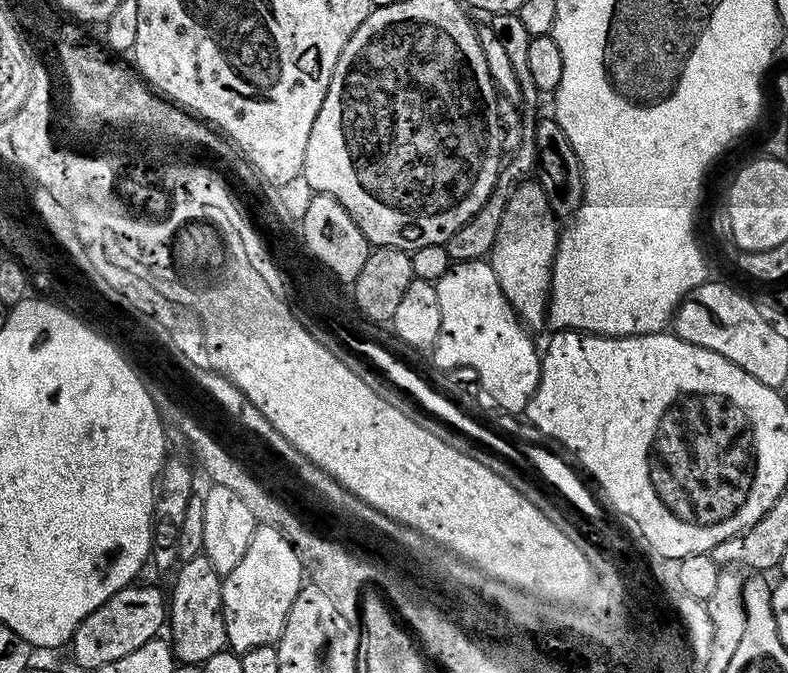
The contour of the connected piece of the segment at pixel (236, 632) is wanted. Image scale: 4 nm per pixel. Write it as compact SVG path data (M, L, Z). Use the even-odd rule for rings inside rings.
M261 527L241 565L222 582L228 644L240 654L279 645L288 625L290 610L305 584L302 563L279 527Z

